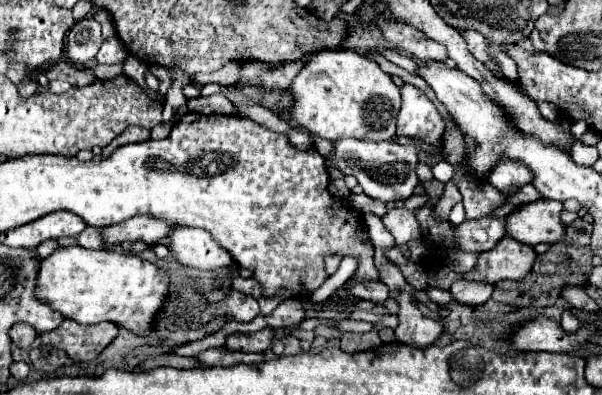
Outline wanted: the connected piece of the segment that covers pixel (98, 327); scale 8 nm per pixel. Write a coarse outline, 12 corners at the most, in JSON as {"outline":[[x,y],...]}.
{"outline":[[66,318],[50,334],[74,362],[90,362],[116,338],[114,322]]}

